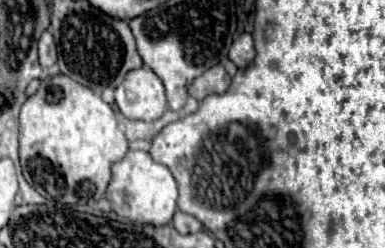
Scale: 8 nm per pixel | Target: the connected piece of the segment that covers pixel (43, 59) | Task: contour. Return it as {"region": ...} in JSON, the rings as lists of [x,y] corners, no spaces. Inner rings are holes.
{"region":[[[43,32],[41,40],[39,40],[39,64],[43,68],[49,68],[57,62],[57,46],[55,40],[51,36],[51,32]]]}

